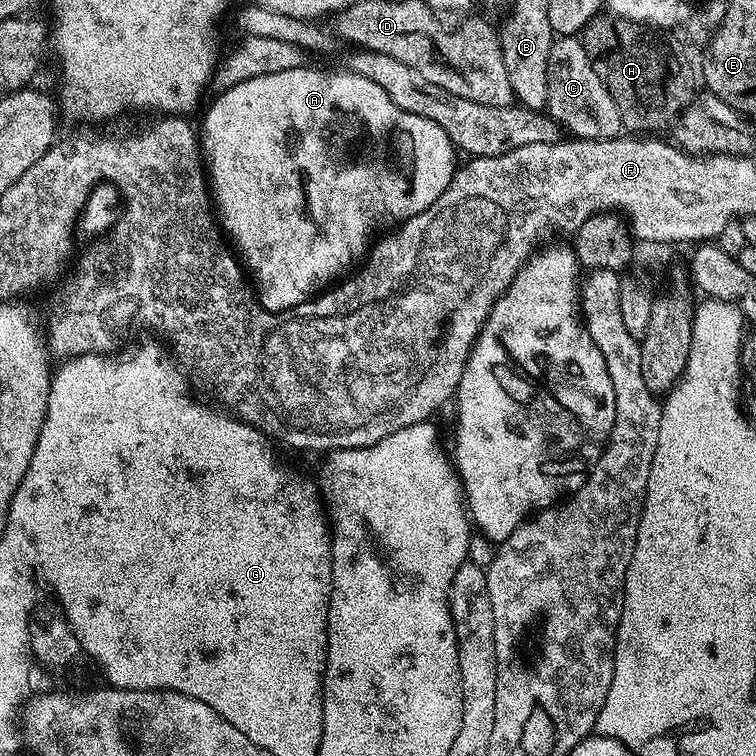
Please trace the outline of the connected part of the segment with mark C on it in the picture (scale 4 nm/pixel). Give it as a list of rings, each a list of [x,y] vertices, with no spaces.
[[[575,36],[553,39],[548,63],[548,107],[546,112],[569,137],[577,140],[614,140],[621,135],[622,125],[618,106],[614,106],[614,98],[610,98],[610,90],[606,90],[602,78],[598,78],[592,60],[584,49],[583,39]]]

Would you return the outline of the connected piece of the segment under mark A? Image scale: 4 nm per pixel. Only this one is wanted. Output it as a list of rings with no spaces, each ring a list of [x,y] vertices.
[[[303,66],[238,82],[237,85],[223,89],[219,95],[221,96],[205,110],[204,125],[199,125],[198,128],[202,156],[206,161],[206,176],[210,181],[210,196],[214,201],[219,227],[238,253],[254,285],[256,299],[268,312],[285,312],[297,308],[299,304],[305,304],[329,286],[335,285],[349,271],[347,268],[351,264],[359,265],[365,259],[366,253],[381,233],[395,229],[414,214],[422,214],[422,210],[438,202],[442,190],[450,186],[458,167],[458,149],[446,130],[438,126],[438,122],[430,122],[430,118],[422,118],[422,114],[410,114],[394,106],[394,102],[390,102],[390,94],[386,94],[386,90],[382,90],[382,86],[376,82],[370,82],[370,78],[362,78],[362,74],[347,70],[323,72],[320,68]]]

